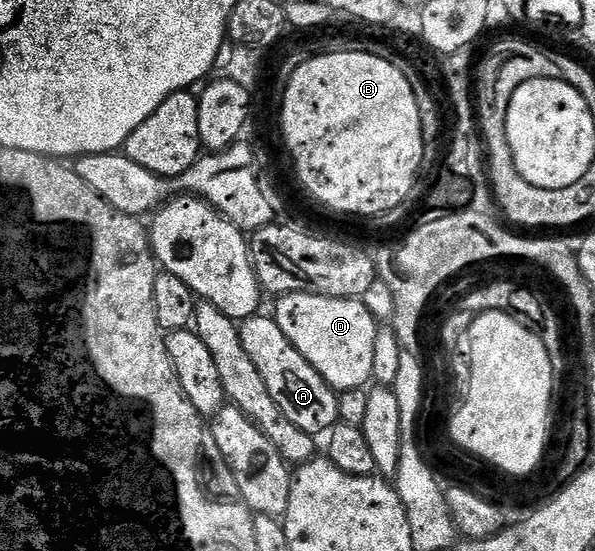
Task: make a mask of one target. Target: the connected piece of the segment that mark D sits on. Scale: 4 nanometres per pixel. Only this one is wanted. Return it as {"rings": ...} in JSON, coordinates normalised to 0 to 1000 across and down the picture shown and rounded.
{"rings":[[[509,528],[482,532],[466,541],[467,555],[457,563],[471,601],[524,659],[524,666],[563,710],[607,706],[624,697],[625,642],[639,590],[608,543],[593,539],[546,539],[536,532]]]}

